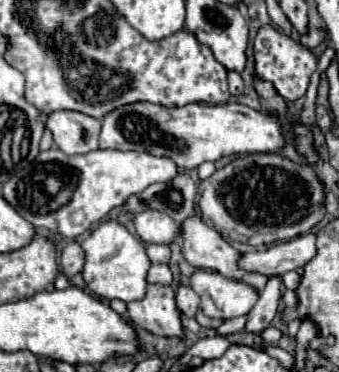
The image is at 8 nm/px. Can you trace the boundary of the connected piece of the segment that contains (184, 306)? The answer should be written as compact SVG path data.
M179 285L177 293L175 293L175 299L177 299L179 311L183 311L187 317L193 317L197 313L197 309L199 309L199 295L189 285Z

